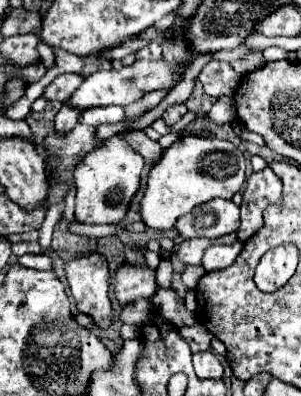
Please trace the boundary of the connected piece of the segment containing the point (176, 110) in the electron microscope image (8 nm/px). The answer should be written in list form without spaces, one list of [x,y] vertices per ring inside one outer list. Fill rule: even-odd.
[[[173,105],[173,107],[169,107],[169,109],[163,113],[163,121],[171,127],[171,125],[175,125],[185,113],[187,113],[187,105]]]

